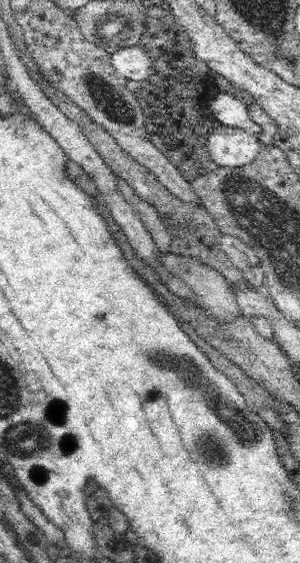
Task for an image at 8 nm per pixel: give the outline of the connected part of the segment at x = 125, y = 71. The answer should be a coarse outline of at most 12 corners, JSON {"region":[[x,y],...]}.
{"region":[[140,43],[110,56],[117,73],[142,82],[154,75]]}

